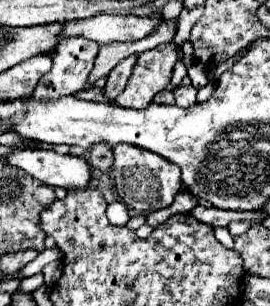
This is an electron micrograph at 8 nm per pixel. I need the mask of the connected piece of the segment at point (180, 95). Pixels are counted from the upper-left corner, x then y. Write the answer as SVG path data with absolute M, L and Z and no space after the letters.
M181 85L181 87L177 87L175 91L175 103L179 105L179 107L191 107L191 105L195 105L197 101L195 101L195 95L197 95L197 87L193 87L193 85Z

